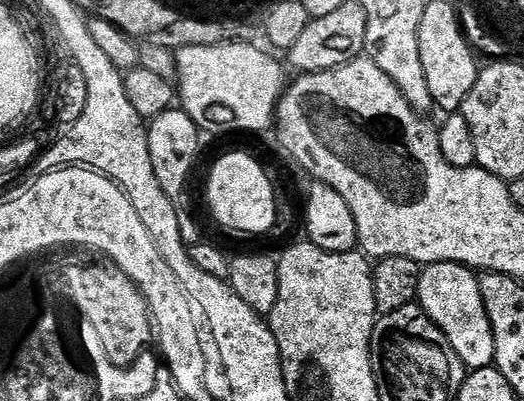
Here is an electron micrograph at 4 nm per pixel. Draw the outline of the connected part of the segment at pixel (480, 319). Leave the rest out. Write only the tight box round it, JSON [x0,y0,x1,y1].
[417,262,495,371]

